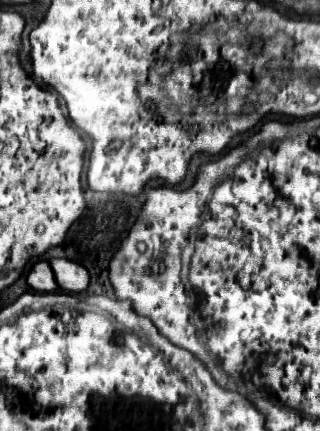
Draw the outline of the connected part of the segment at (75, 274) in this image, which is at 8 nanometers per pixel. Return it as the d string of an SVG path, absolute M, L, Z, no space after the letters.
M50 258L48 262L50 262L54 276L56 276L56 282L62 290L82 292L82 290L88 288L90 276L88 276L88 270L82 264L66 260L66 258Z

